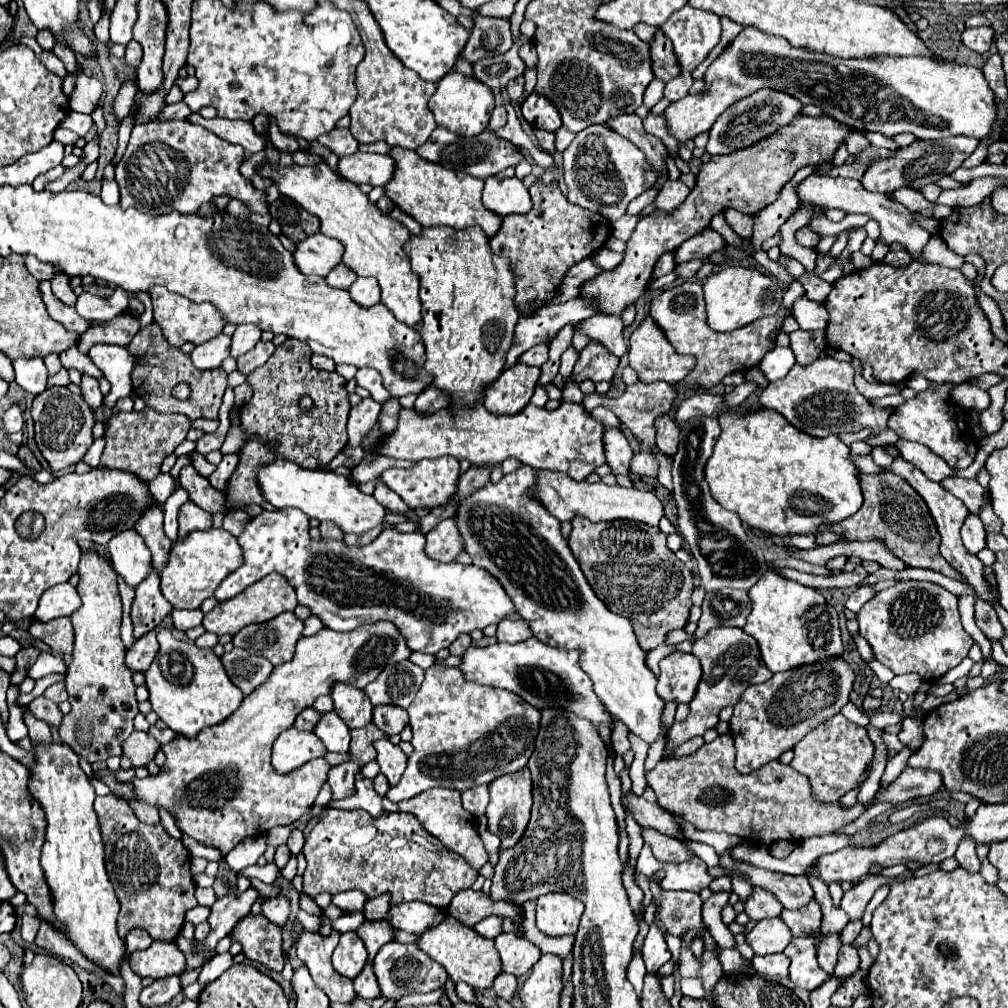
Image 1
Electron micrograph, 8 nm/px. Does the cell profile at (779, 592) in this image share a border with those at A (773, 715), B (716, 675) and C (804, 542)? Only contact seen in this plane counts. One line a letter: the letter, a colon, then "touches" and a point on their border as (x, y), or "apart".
A: touches (808, 663)
B: touches (759, 650)
C: apart

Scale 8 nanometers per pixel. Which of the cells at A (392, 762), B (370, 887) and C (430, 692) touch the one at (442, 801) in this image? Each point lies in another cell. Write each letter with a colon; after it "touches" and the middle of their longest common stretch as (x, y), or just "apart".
A: apart
B: touches (438, 839)
C: touches (428, 790)

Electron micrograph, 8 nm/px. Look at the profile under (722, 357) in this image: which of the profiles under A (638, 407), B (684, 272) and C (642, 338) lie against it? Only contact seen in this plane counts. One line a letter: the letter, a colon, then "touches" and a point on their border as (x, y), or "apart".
A: touches (675, 392)
B: touches (686, 280)
C: touches (673, 347)

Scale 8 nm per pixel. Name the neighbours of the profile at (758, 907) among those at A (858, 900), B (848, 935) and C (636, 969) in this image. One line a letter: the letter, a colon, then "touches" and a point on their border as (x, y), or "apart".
A: apart
B: apart
C: apart

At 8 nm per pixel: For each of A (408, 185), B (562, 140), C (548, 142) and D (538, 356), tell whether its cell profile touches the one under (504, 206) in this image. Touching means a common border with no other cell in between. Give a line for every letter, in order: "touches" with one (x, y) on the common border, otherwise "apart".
A: touches (484, 204)
B: apart
C: apart
D: apart

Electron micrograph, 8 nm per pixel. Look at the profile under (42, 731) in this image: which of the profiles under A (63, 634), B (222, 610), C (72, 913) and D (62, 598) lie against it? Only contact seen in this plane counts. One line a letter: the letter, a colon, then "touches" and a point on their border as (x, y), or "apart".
A: apart
B: apart
C: touches (44, 746)
D: apart

